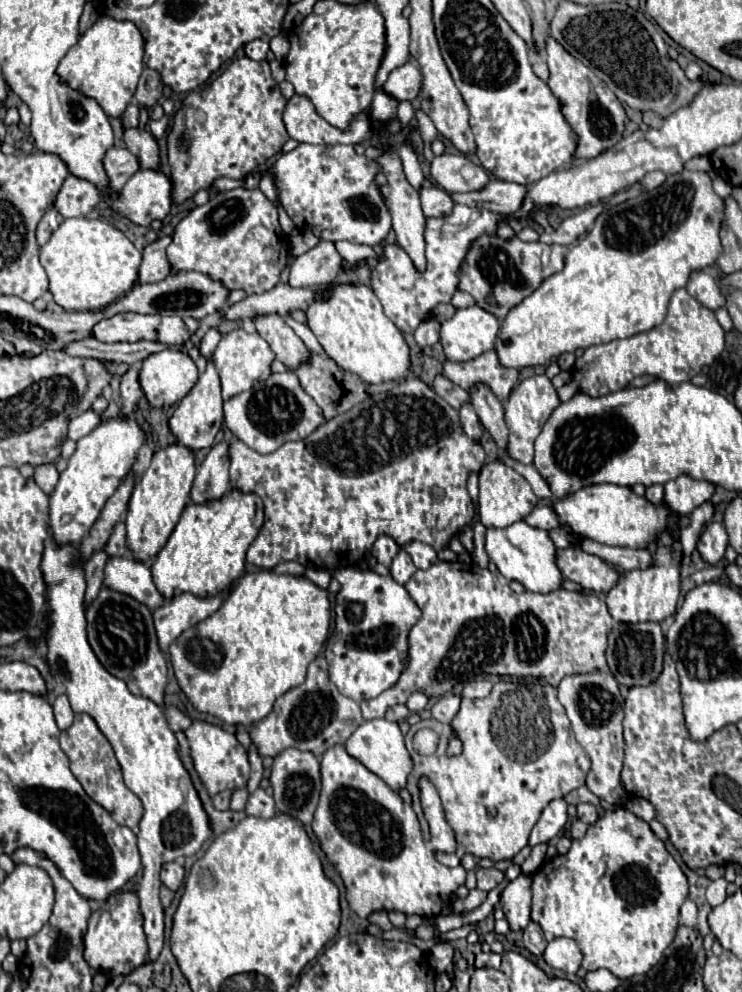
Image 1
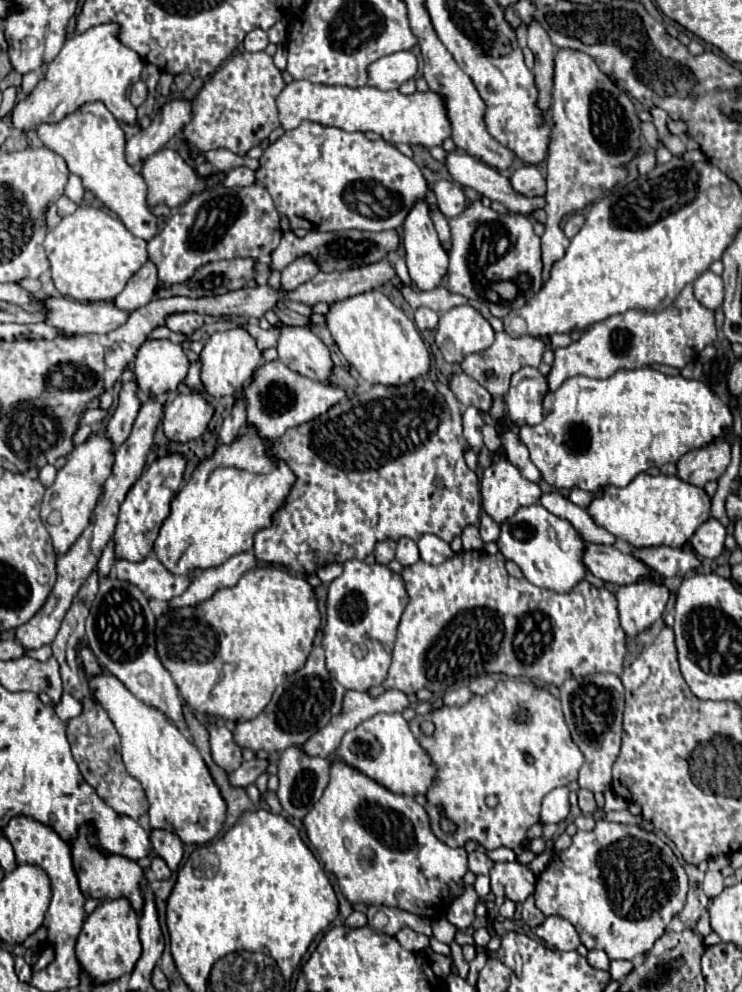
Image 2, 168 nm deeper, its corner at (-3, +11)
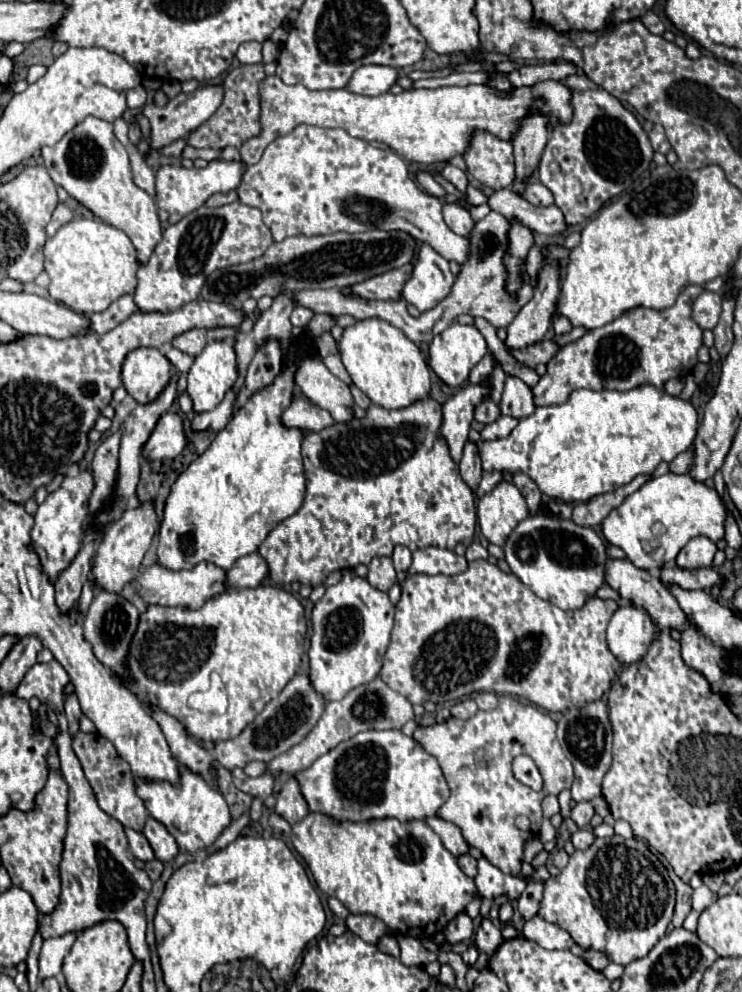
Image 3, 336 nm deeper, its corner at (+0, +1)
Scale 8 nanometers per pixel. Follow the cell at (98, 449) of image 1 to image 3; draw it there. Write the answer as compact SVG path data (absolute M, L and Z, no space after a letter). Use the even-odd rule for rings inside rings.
M89 469L81 471L77 477L65 477L61 487L49 493L49 497L39 505L35 513L31 543L33 543L33 551L41 561L43 573L47 573L49 577L49 583L57 581L57 577L71 565L71 561L81 549L83 523L87 519L87 495L91 493L91 487L93 487L93 479Z

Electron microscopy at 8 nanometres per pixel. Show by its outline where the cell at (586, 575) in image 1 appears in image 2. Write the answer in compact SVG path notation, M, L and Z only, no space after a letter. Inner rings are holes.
M590 543L584 549L582 559L584 559L586 569L594 577L606 583L614 583L614 585L628 585L630 581L638 581L642 573L650 573L650 569L642 565L642 561L638 561L630 553L622 553L614 545Z

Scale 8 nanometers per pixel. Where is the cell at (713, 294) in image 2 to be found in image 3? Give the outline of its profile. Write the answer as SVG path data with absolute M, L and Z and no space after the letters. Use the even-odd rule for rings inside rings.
M703 291L693 303L693 321L701 329L713 329L721 315L721 295Z

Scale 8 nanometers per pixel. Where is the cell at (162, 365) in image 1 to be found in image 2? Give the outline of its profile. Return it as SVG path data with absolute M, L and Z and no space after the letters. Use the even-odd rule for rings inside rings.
M168 339L144 341L138 349L134 373L140 391L150 393L152 397L176 391L178 385L186 379L190 361L182 345Z

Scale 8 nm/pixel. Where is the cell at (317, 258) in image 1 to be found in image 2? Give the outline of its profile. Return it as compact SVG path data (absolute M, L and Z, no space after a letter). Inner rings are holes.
M302 255L298 257L294 263L290 263L284 271L282 271L282 289L296 289L298 285L310 281L316 273L320 271L318 263L314 261L312 255Z

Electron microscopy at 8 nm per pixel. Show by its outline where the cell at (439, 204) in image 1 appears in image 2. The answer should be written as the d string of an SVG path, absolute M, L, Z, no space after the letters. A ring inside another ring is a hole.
M442 179L442 181L436 181L432 185L432 189L436 193L438 207L446 215L446 219L452 219L466 209L466 197L464 197L462 187L458 183Z

